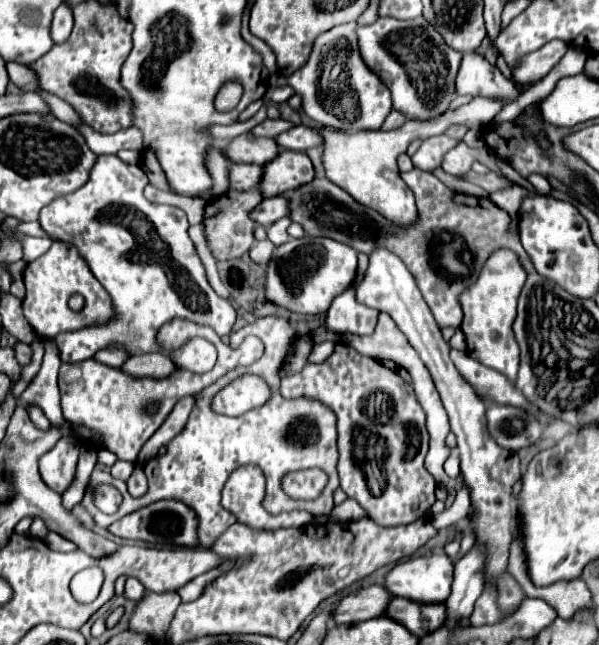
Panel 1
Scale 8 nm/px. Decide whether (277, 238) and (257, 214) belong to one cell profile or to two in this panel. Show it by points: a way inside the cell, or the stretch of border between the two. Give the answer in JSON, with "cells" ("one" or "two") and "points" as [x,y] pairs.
{"cells":"two","points":[[266,228],[272,226],[274,222],[277,222],[282,218],[289,217]]}

